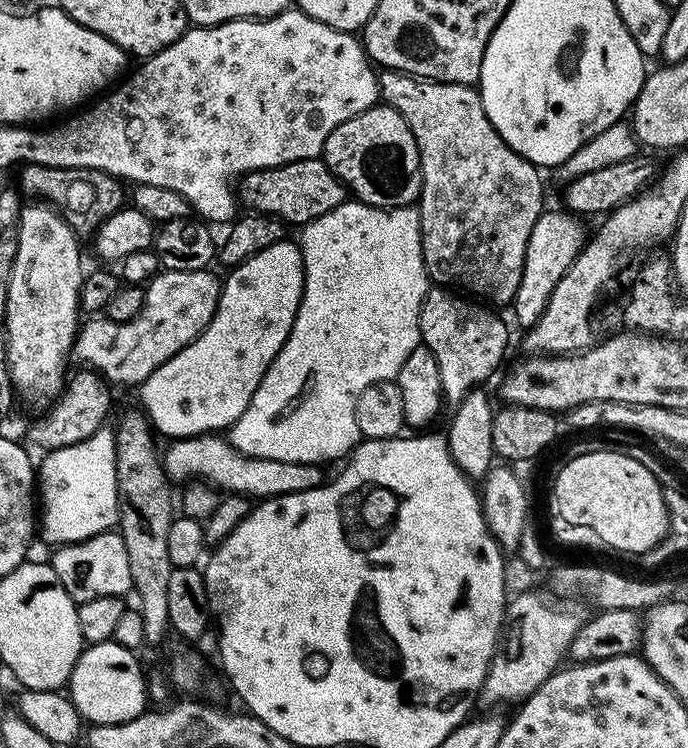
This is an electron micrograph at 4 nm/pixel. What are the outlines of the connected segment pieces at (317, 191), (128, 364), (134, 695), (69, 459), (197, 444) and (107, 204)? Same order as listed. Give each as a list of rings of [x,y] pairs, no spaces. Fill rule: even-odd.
[[[323,159],[286,162],[282,166],[254,170],[240,177],[238,200],[249,213],[262,216],[277,216],[285,225],[303,226],[322,214],[330,214],[349,199],[350,193],[344,184],[324,164]]]
[[[160,270],[147,281],[144,288],[144,305],[142,310],[130,322],[114,322],[107,318],[88,318],[81,323],[76,342],[72,346],[72,356],[77,365],[92,369],[98,375],[104,377],[109,385],[143,384],[158,366],[162,366],[174,354],[178,354],[190,342],[194,342],[208,328],[208,324],[214,318],[216,307],[220,301],[221,277],[215,276],[212,270]]]
[[[111,639],[87,645],[80,653],[72,678],[66,685],[72,705],[89,725],[130,722],[130,718],[141,716],[149,703],[146,672],[140,669],[139,658],[130,649],[116,643],[115,639]]]
[[[105,426],[98,429],[94,434],[90,434],[90,438],[86,438],[82,442],[78,442],[74,446],[62,446],[56,448],[53,452],[47,453],[43,457],[45,460],[38,464],[38,520],[44,529],[39,529],[38,536],[45,540],[51,546],[59,546],[62,544],[77,544],[83,540],[94,538],[103,532],[111,532],[119,525],[120,522],[120,499],[118,498],[118,490],[114,487],[114,473],[116,471],[116,433],[111,427]]]
[[[205,434],[203,436],[186,436],[176,438],[171,441],[172,444],[162,452],[164,462],[164,472],[169,481],[188,482],[195,478],[197,481],[212,485],[213,488],[221,493],[236,493],[240,496],[249,498],[271,498],[273,496],[285,496],[286,494],[298,494],[306,490],[314,490],[325,483],[324,468],[319,464],[303,464],[302,462],[278,462],[274,458],[254,458],[253,456],[244,456],[227,439],[224,440],[220,434]]]
[[[25,164],[19,172],[19,191],[25,197],[35,198],[57,209],[80,238],[95,237],[101,222],[119,212],[126,204],[125,185],[105,172],[89,168],[51,168],[37,164]]]

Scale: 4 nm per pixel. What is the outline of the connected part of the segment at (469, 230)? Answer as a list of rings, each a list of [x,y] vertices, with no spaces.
[[[391,70],[381,71],[379,78],[380,100],[406,118],[418,142],[422,166],[422,190],[418,201],[420,237],[429,281],[451,286],[464,294],[473,292],[476,296],[485,296],[492,306],[511,305],[522,282],[530,230],[534,230],[534,222],[538,222],[540,213],[546,208],[541,169],[518,155],[502,139],[490,122],[475,87],[443,84],[441,80],[421,80],[418,76]]]

